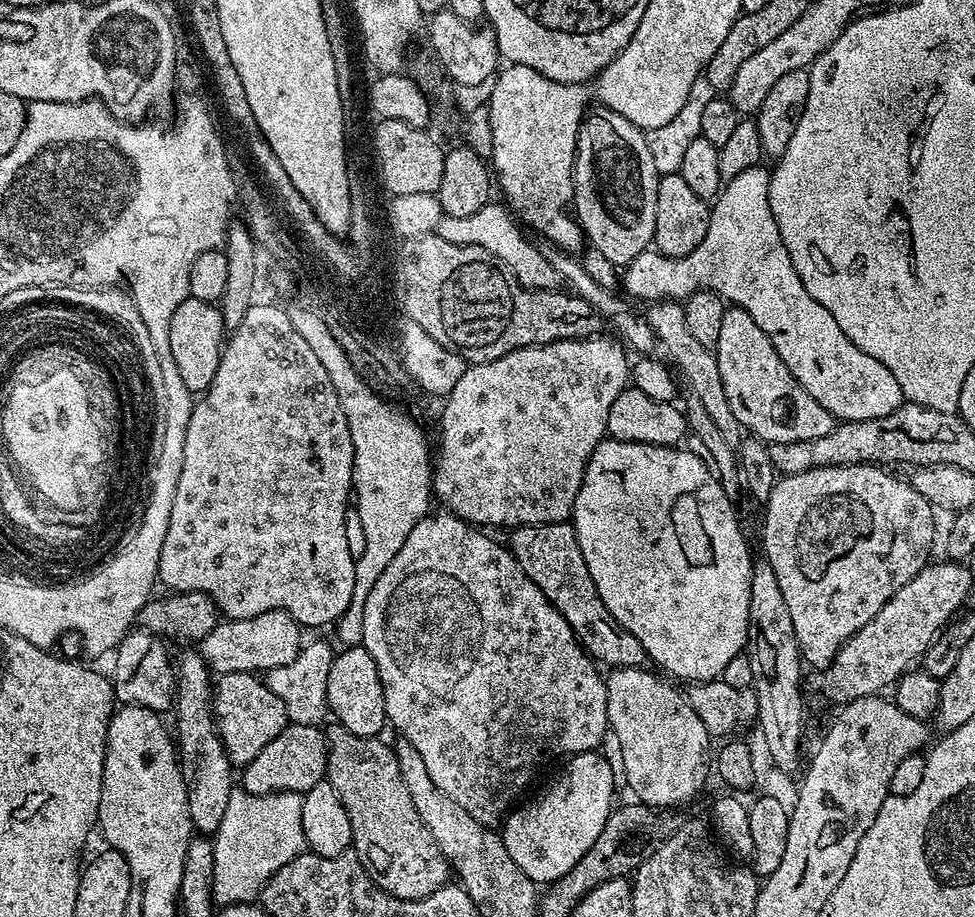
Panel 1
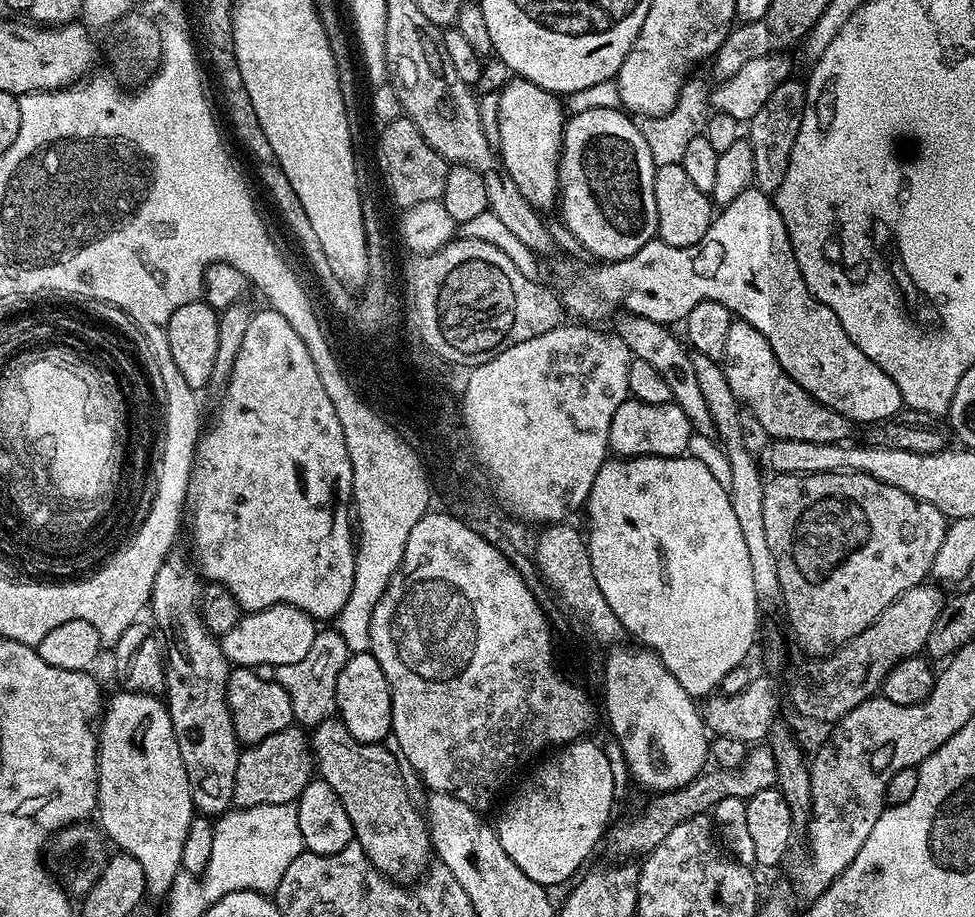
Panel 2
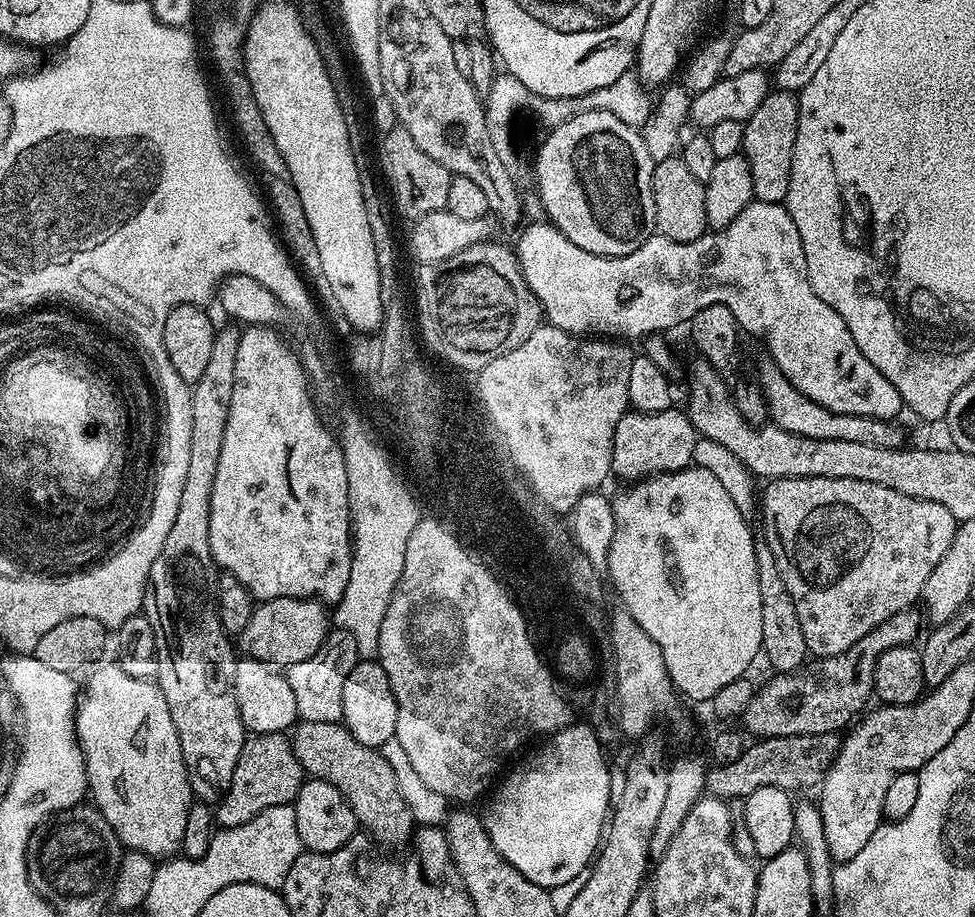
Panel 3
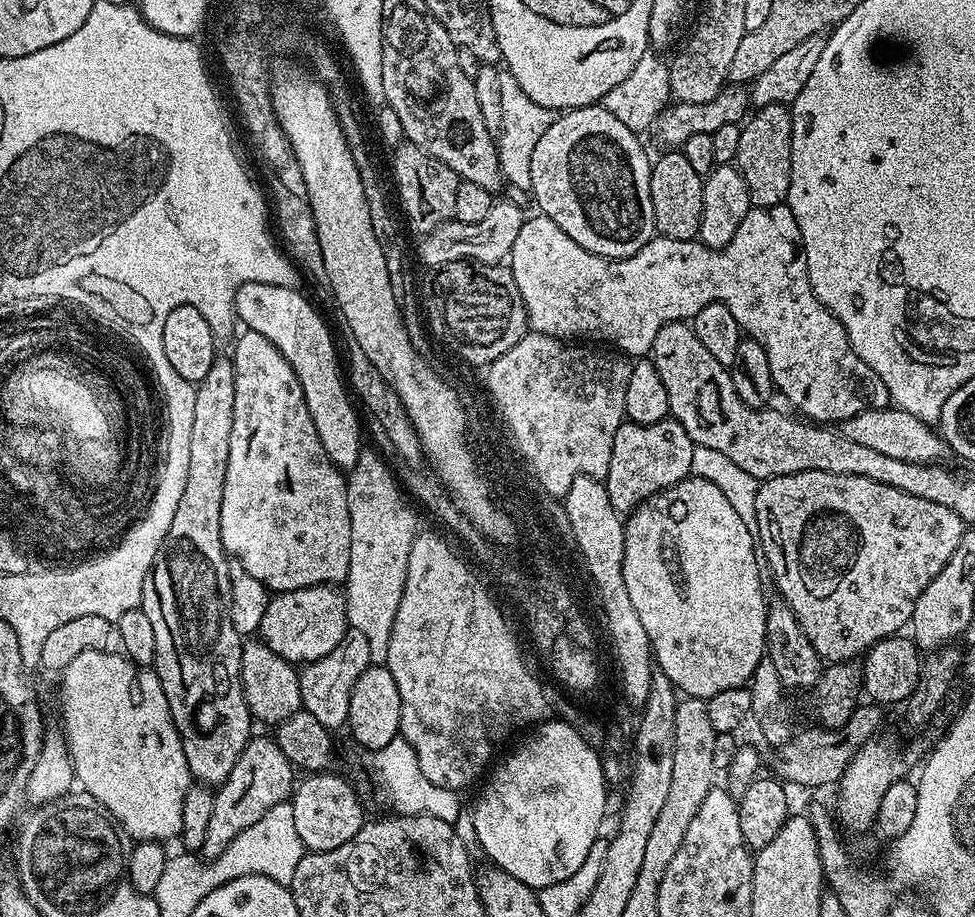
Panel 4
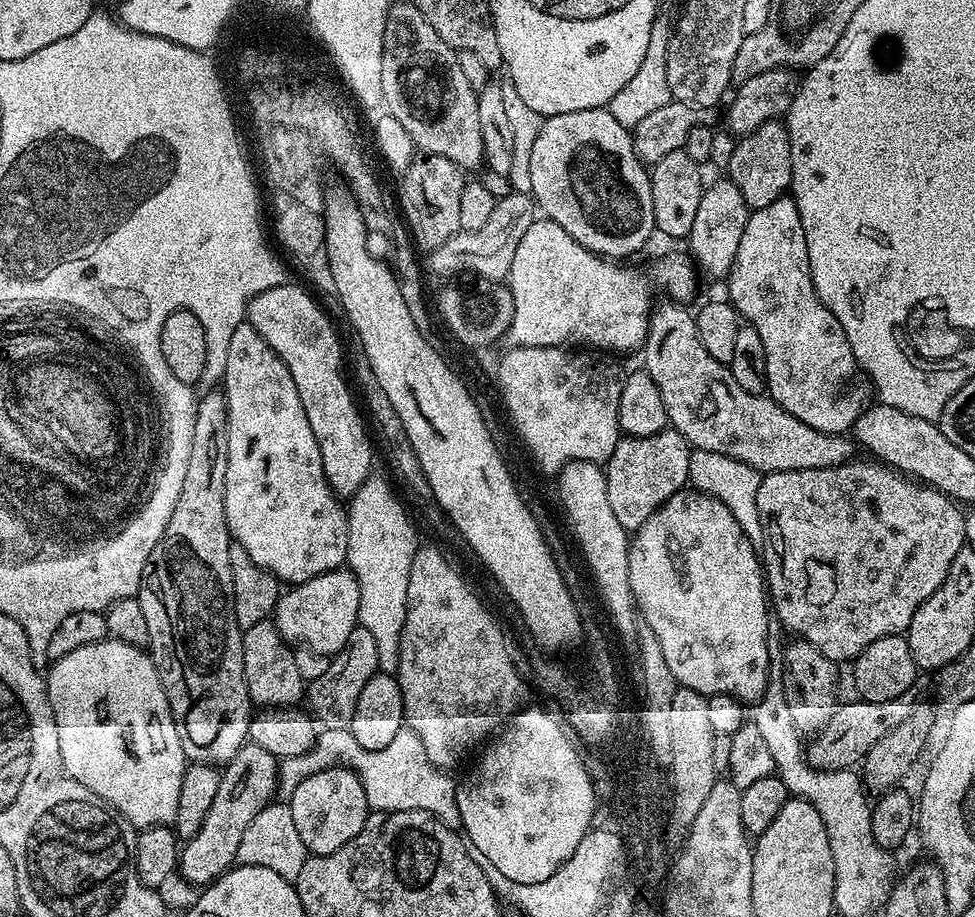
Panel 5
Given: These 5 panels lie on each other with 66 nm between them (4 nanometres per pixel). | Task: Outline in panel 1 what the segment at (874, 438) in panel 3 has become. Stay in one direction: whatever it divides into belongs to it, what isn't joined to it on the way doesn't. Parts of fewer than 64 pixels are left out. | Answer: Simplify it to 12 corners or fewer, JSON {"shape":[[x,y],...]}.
{"shape":[[725,307],[715,349],[734,418],[766,445],[837,419],[758,322]]}

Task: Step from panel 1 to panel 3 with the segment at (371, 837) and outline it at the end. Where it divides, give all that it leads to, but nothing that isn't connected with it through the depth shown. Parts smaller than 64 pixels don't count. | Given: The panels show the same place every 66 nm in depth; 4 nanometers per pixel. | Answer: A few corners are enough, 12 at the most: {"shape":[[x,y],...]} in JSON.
{"shape":[[300,720],[294,758],[346,798],[377,845],[413,839],[383,751],[343,723]]}

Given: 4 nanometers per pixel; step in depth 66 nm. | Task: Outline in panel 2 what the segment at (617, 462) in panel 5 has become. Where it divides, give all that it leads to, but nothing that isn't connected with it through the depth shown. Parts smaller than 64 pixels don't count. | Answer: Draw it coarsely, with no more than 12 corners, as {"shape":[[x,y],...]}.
{"shape":[[629,398],[608,447],[620,458],[683,456],[693,434],[675,403]]}

